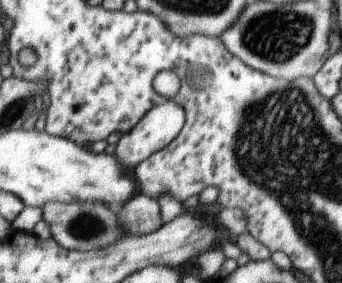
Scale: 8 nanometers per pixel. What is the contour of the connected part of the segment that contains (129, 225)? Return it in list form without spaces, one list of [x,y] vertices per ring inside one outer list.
[[[142,191],[122,204],[116,214],[125,236],[126,232],[130,232],[130,235],[152,233],[161,224],[159,203],[156,199],[145,196]]]

